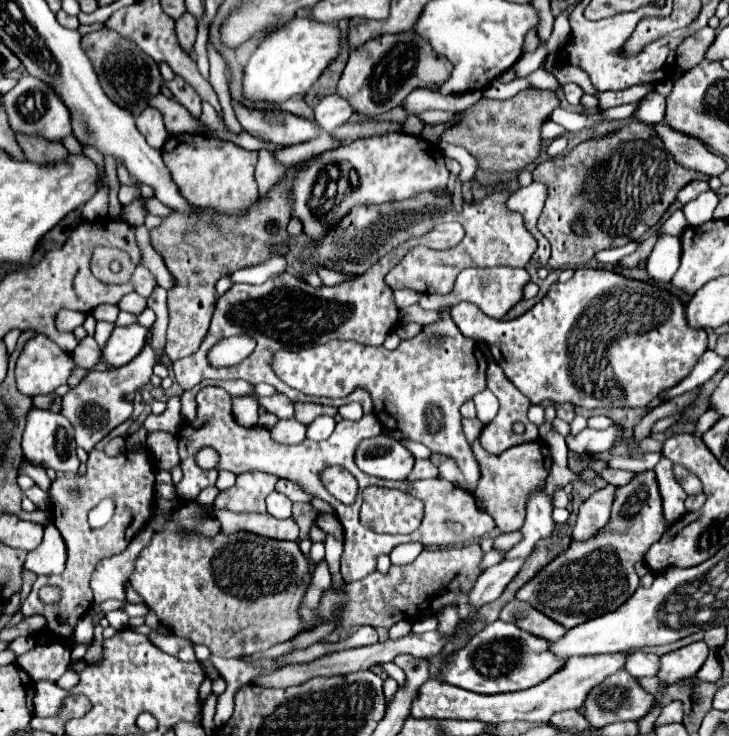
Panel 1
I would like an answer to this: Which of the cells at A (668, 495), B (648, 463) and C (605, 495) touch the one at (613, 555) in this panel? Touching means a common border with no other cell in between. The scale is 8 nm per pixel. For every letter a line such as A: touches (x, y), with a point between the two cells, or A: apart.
A: touches (661, 497)
B: touches (644, 471)
C: touches (604, 524)

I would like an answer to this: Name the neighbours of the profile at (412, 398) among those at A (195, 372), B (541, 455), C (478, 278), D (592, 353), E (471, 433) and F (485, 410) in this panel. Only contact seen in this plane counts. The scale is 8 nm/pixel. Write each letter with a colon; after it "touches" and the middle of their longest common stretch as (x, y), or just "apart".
A: touches (353, 340)
B: touches (479, 467)
C: touches (444, 305)
D: touches (459, 329)
E: touches (464, 434)
F: touches (479, 392)

